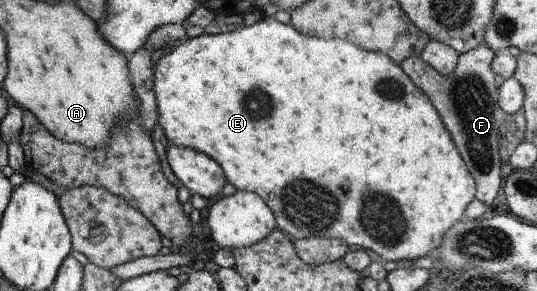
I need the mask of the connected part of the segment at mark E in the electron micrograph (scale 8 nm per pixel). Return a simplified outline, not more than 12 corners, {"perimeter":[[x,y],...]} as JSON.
{"perimeter":[[274,16],[152,90],[290,239],[435,252],[475,199],[383,52]]}

